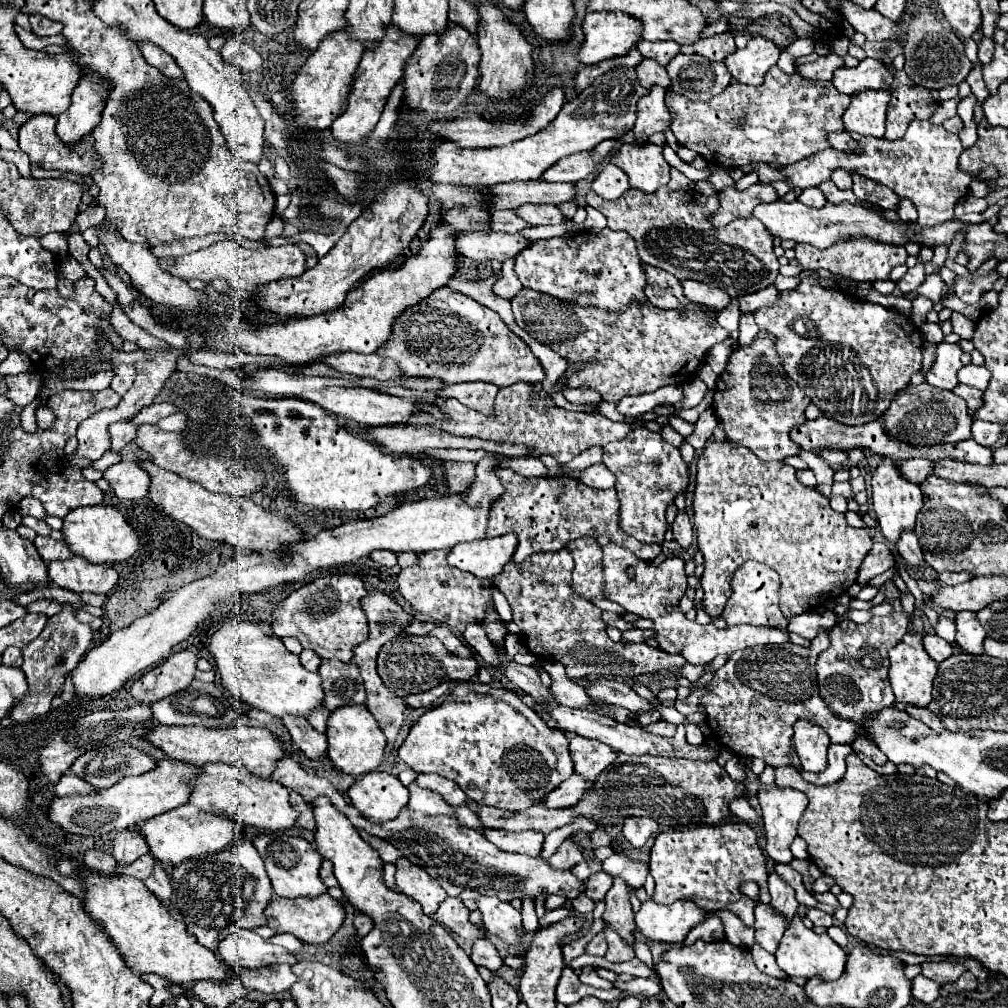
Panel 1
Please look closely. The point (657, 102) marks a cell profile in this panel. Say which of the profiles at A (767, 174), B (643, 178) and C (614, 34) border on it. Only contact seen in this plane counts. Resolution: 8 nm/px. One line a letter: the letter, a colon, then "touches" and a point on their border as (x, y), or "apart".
A: apart
B: touches (640, 145)
C: apart

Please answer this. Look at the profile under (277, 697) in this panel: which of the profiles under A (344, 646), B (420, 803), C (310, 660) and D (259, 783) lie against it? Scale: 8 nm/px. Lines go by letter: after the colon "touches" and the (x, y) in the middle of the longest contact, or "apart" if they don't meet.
A: touches (275, 636)
B: apart
C: touches (304, 667)
D: apart

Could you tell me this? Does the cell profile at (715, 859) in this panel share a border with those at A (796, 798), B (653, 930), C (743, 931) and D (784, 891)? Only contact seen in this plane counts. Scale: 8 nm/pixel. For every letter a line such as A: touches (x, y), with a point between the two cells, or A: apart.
A: touches (764, 851)
B: touches (683, 899)
C: touches (735, 915)
D: touches (768, 889)

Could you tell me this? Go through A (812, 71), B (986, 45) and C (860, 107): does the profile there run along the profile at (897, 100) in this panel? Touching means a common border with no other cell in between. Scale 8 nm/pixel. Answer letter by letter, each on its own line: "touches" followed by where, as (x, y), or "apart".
A: apart
B: apart
C: touches (886, 113)

